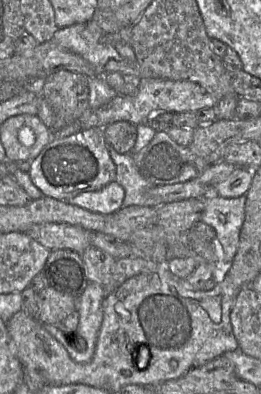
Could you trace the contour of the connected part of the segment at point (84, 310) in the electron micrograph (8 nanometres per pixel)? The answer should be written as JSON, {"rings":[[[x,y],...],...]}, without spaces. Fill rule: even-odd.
{"rings":[[[88,282],[78,298],[79,323],[72,334],[64,334],[54,325],[44,328],[66,349],[70,358],[79,364],[91,361],[103,320],[102,301],[106,296],[102,284]]]}

